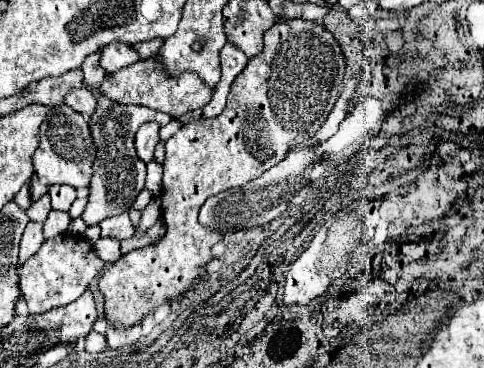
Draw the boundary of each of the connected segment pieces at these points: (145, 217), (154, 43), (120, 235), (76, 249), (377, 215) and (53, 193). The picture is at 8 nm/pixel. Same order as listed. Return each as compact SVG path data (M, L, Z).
M152 198L152 202L142 210L142 220L136 232L144 232L146 228L150 228L152 224L156 224L156 220L160 218L160 198Z
M154 38L154 40L150 40L150 42L142 42L142 44L134 44L132 48L138 52L138 56L142 58L142 60L146 60L146 58L152 58L158 50L160 50L160 46L162 46L162 38Z
M122 212L118 216L112 216L112 218L106 218L100 222L100 228L102 228L102 236L114 236L118 240L124 240L124 238L130 238L134 234L134 228L130 224L130 218L128 218L128 212Z
M60 234L56 238L46 240L40 250L30 256L20 268L20 288L26 298L30 314L42 314L58 306L66 306L76 300L92 282L92 278L102 270L104 260L100 260L94 248L82 238L74 234Z
M462 162L430 164L424 168L424 174L418 174L418 178L410 186L402 188L402 194L386 194L382 198L368 200L366 202L366 220L370 220L370 224L374 224L374 248L388 240L396 240L412 224L422 224L426 220L438 220L444 214L448 214L450 204L464 190L464 182L460 180L460 174L464 174Z
M60 184L60 186L50 186L48 194L50 194L50 198L52 198L52 208L54 208L54 210L64 210L64 212L70 210L70 204L72 204L74 198L76 198L76 190L70 188L70 186L64 186L64 184Z

